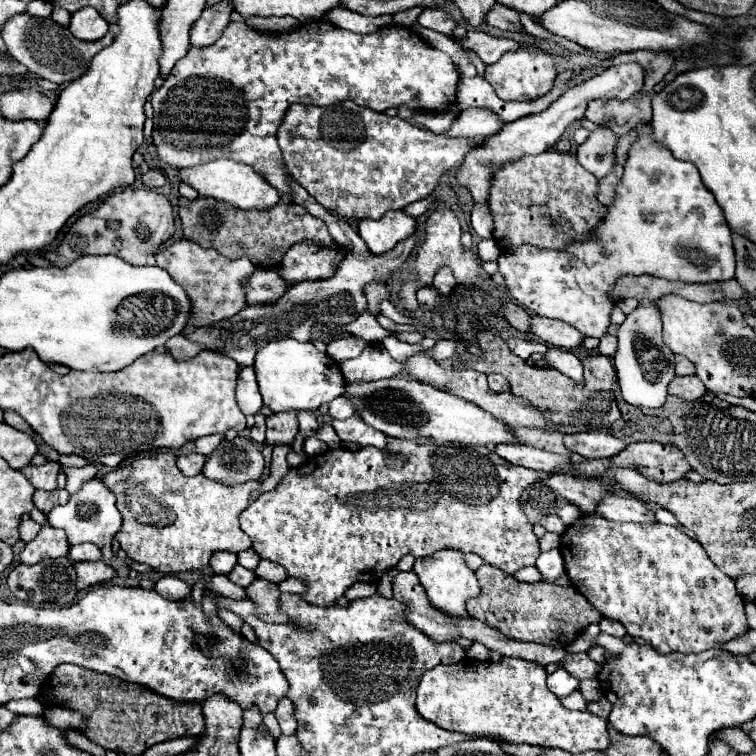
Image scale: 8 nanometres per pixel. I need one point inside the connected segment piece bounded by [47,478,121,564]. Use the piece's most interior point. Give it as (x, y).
(90, 515)

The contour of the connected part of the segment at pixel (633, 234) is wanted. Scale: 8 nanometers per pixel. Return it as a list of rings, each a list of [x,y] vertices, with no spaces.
[[[639,136],[631,148],[629,148],[629,154],[627,154],[627,162],[623,164],[625,172],[623,172],[623,178],[619,182],[619,186],[615,188],[615,200],[611,206],[607,206],[607,216],[603,216],[603,220],[595,226],[595,230],[591,230],[591,234],[581,240],[581,242],[571,242],[565,250],[541,250],[541,248],[535,248],[531,244],[523,244],[519,248],[511,248],[511,250],[501,250],[499,258],[497,258],[497,264],[499,264],[499,272],[501,276],[505,278],[505,288],[509,290],[511,298],[519,304],[523,304],[523,308],[527,308],[529,312],[533,314],[539,314],[539,316],[547,316],[547,318],[555,318],[555,320],[563,320],[567,322],[569,326],[577,328],[579,332],[583,332],[585,336],[593,336],[593,338],[601,338],[609,324],[611,324],[611,312],[615,308],[615,302],[609,298],[611,294],[611,288],[615,286],[615,282],[627,274],[633,274],[633,276],[641,276],[641,274],[651,274],[651,276],[657,276],[657,278],[667,278],[667,280],[681,280],[681,282],[721,282],[721,280],[731,280],[735,278],[735,252],[733,252],[733,244],[731,244],[731,230],[725,222],[725,216],[723,216],[723,210],[719,208],[719,204],[715,202],[715,196],[703,186],[701,182],[701,176],[697,172],[697,168],[691,164],[691,162],[683,162],[683,160],[677,160],[669,148],[663,148],[663,144],[655,144],[653,136]]]

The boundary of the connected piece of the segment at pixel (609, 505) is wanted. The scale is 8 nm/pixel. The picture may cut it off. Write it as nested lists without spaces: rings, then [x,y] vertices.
[[[609,494],[609,498],[599,504],[597,514],[613,522],[639,522],[639,524],[657,522],[655,514],[649,510],[645,502],[637,498],[621,498],[617,494]]]

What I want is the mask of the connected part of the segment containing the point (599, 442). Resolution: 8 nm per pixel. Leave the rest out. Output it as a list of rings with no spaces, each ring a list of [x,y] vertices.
[[[585,430],[585,432],[567,434],[563,444],[571,452],[581,454],[583,458],[611,458],[625,448],[623,440],[601,430]]]

